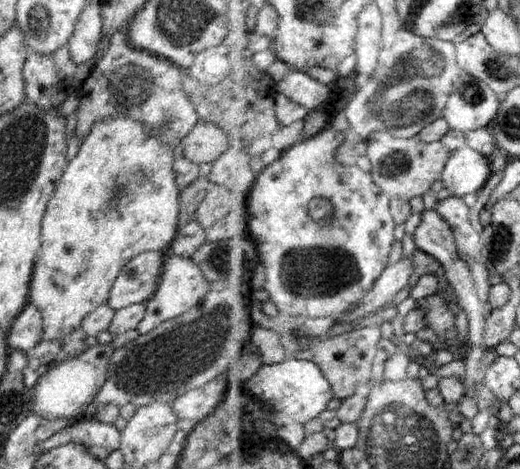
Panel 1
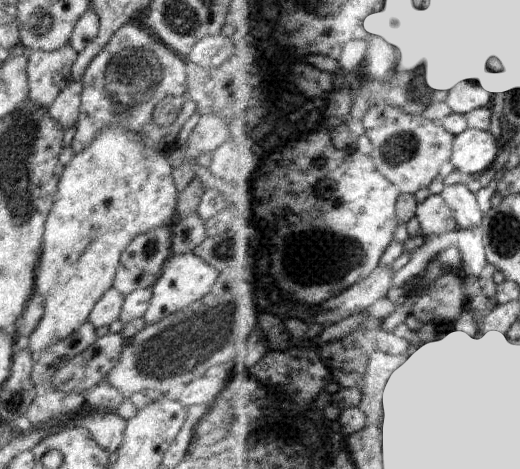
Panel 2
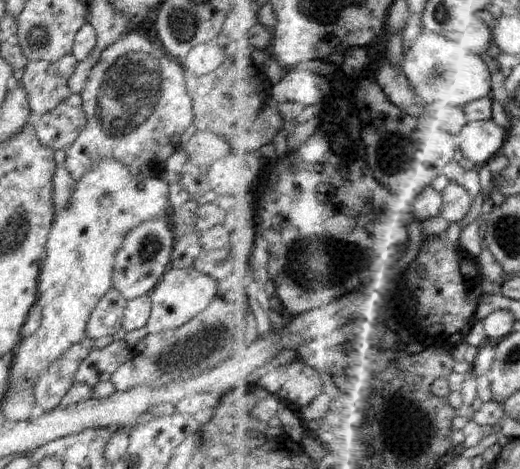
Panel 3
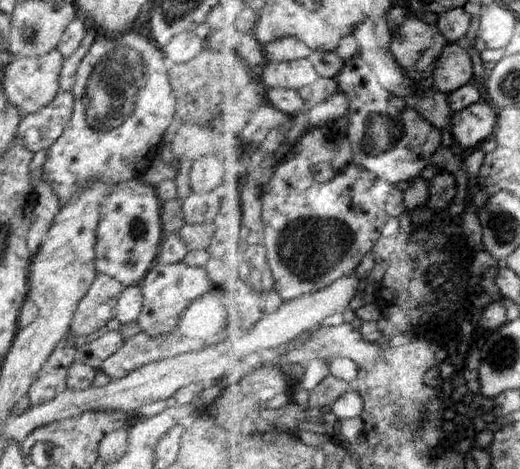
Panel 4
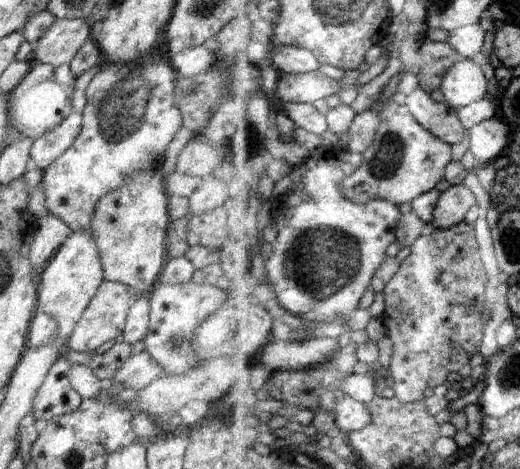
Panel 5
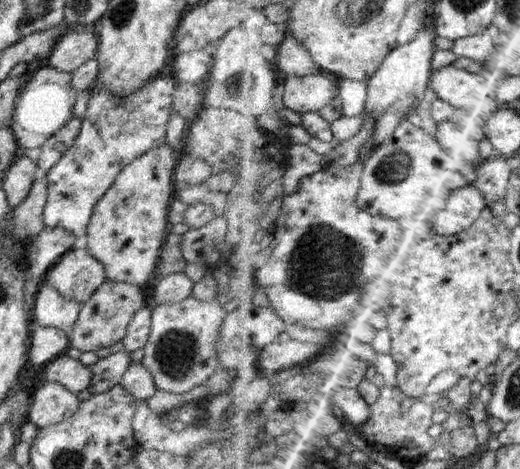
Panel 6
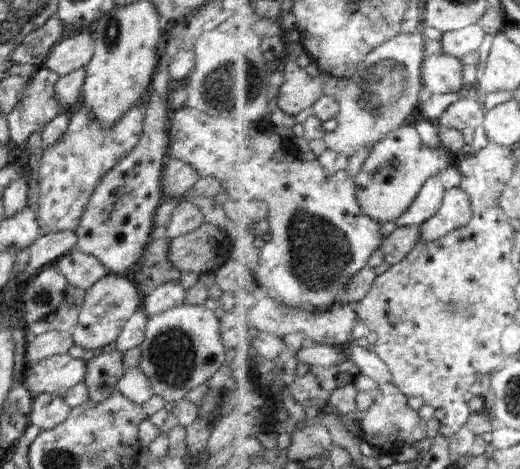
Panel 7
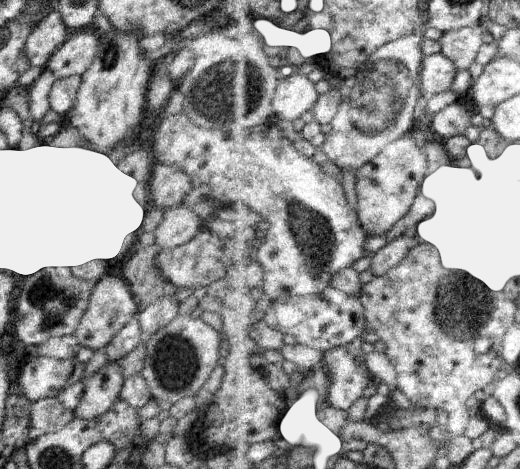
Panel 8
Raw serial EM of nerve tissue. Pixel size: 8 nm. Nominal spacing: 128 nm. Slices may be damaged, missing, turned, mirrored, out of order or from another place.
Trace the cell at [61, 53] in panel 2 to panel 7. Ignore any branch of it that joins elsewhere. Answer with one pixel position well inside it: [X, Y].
[39, 107]

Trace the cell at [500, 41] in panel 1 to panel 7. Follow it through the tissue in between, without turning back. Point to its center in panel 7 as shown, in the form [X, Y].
[508, 69]

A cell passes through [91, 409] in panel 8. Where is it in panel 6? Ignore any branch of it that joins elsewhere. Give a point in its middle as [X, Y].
[109, 371]

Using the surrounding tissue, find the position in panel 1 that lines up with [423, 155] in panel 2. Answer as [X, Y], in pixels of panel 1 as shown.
[419, 171]

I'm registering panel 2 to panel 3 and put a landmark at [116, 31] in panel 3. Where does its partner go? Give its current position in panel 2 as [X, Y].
[117, 26]

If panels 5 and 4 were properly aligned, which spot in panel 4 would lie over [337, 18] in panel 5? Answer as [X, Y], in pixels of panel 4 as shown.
[322, 5]

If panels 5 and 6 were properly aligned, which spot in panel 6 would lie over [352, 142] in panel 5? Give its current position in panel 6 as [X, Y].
[357, 148]

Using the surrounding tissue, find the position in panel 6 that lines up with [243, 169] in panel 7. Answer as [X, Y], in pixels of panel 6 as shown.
[248, 173]

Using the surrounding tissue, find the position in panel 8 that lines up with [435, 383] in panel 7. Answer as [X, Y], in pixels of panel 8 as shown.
[435, 383]

